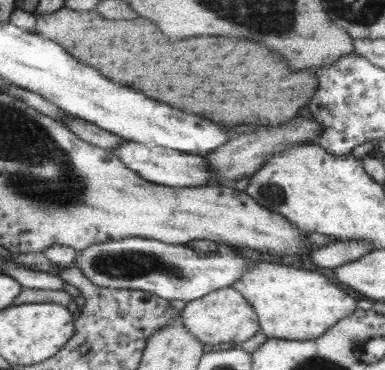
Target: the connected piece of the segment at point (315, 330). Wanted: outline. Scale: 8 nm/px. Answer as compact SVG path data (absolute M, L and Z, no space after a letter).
M265 257L256 260L233 287L254 306L259 321L262 321L263 333L268 338L311 341L321 337L358 308L357 299L333 283L327 272Z

